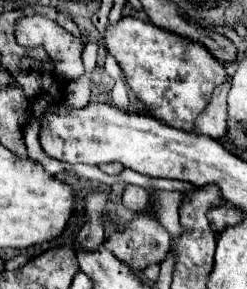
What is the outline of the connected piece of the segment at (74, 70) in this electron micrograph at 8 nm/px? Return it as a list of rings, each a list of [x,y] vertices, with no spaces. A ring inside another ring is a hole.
[[[24,16],[16,22],[16,42],[20,46],[28,46],[28,48],[36,48],[36,46],[42,46],[50,58],[58,60],[56,64],[56,72],[60,76],[60,80],[64,82],[70,82],[78,76],[84,74],[84,68],[82,68],[82,50],[84,50],[84,44],[86,44],[86,38],[76,38],[72,34],[68,34],[60,24],[56,24],[54,20],[50,18],[44,18],[44,16]]]

